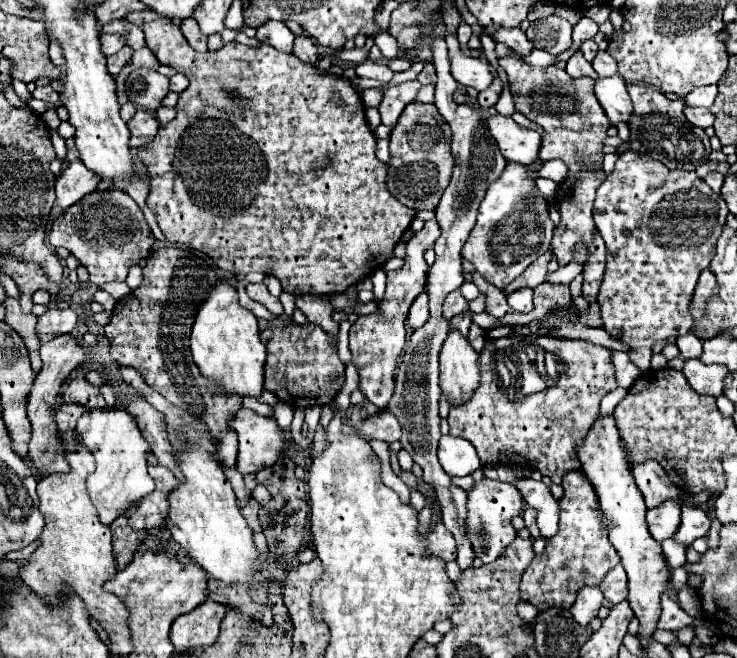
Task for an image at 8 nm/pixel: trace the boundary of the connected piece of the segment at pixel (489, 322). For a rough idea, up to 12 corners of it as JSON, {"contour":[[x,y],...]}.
{"contour":[[486,312],[470,314],[473,323],[484,330],[497,327],[497,319]]}

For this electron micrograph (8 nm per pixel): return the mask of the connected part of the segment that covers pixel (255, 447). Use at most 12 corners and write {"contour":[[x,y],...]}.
{"contour":[[240,409],[228,421],[238,433],[242,475],[272,467],[286,449],[272,417]]}

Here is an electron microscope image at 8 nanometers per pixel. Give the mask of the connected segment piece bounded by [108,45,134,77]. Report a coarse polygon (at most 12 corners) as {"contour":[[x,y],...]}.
{"contour":[[126,45],[108,57],[108,73],[118,77],[130,61],[132,49]]}

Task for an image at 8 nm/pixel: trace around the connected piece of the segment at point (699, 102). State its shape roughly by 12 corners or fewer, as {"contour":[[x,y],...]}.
{"contour":[[696,87],[684,97],[692,107],[712,107],[718,87]]}

